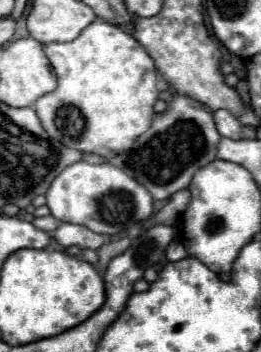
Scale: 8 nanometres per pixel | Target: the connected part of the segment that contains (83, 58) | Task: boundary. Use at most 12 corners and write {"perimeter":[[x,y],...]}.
{"perimeter":[[93,21],[43,51],[51,139],[105,159],[149,129],[153,59]]}

